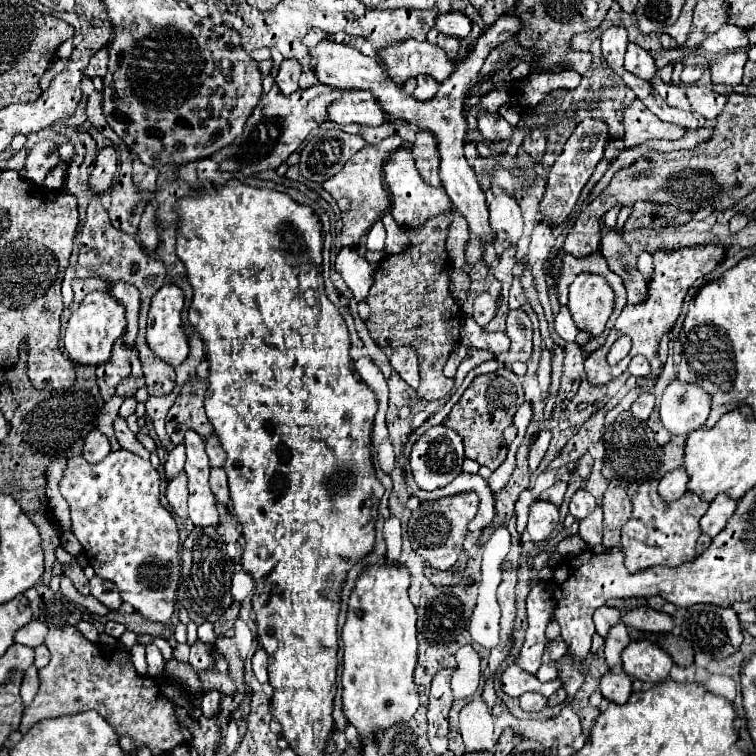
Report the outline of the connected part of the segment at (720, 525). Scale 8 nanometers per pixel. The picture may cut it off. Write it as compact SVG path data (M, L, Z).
M724 493L716 495L716 499L710 503L710 509L706 511L706 515L700 521L700 527L704 533L708 533L710 537L716 537L728 523L728 519L734 515L736 509L736 501L726 497Z

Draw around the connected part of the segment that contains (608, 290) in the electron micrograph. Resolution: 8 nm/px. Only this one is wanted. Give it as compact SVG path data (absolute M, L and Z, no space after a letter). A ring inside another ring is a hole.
M580 273L570 285L568 309L574 325L586 331L590 339L602 335L606 321L612 315L614 291L604 277L594 273Z

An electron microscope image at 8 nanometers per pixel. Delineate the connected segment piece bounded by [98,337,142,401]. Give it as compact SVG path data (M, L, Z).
M122 337L114 343L110 361L98 365L98 389L102 393L102 399L110 401L110 397L116 393L118 383L126 377L142 377L142 367L136 347L126 349Z

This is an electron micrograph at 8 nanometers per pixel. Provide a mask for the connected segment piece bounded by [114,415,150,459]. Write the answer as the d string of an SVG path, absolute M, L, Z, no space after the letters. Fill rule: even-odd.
M120 415L114 419L114 431L116 431L116 439L118 439L118 443L120 443L122 449L128 449L130 453L136 453L136 455L140 455L144 459L150 457L150 453L138 443L138 439L134 437L134 433L128 429L126 419L122 419Z

